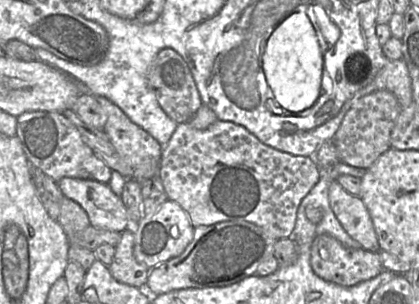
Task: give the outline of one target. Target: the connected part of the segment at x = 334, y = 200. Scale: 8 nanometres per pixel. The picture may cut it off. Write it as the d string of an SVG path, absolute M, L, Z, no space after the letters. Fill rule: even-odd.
M335 180L329 187L329 203L349 236L360 243L363 250L380 254L376 231L362 198L349 194Z

